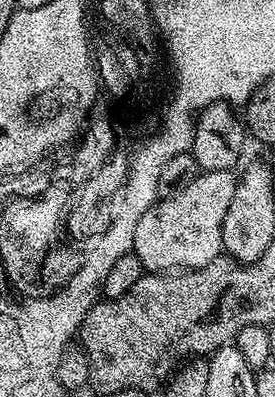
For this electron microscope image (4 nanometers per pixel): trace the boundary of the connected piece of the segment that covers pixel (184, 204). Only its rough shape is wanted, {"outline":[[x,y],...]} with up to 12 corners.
{"outline":[[198,173],[139,219],[132,253],[149,272],[222,257],[239,178]]}

